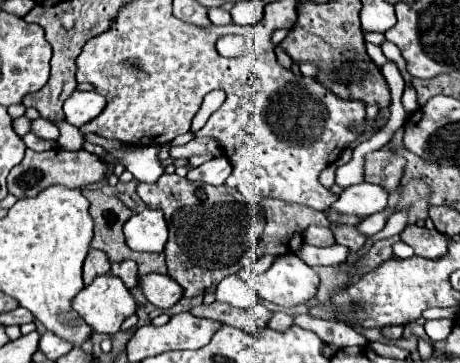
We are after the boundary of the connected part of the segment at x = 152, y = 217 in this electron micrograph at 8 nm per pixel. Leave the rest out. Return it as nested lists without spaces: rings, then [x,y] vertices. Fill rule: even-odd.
[[[143,209],[141,213],[133,215],[125,223],[123,231],[125,231],[127,245],[133,251],[159,253],[159,251],[163,251],[167,237],[169,237],[167,223],[159,209]]]

